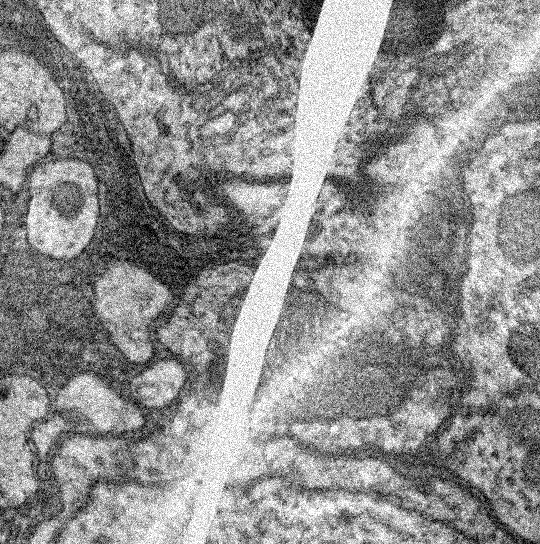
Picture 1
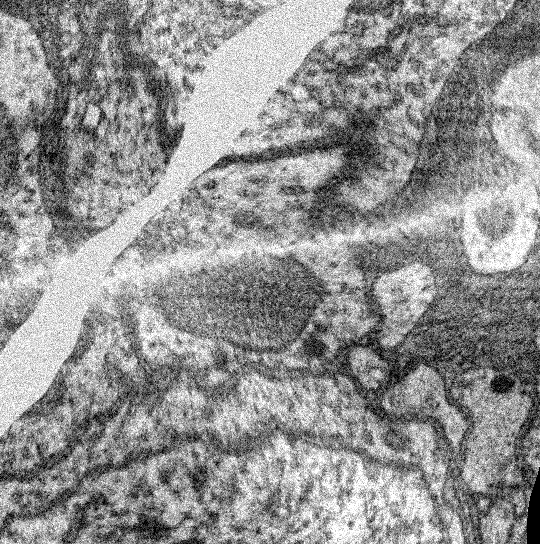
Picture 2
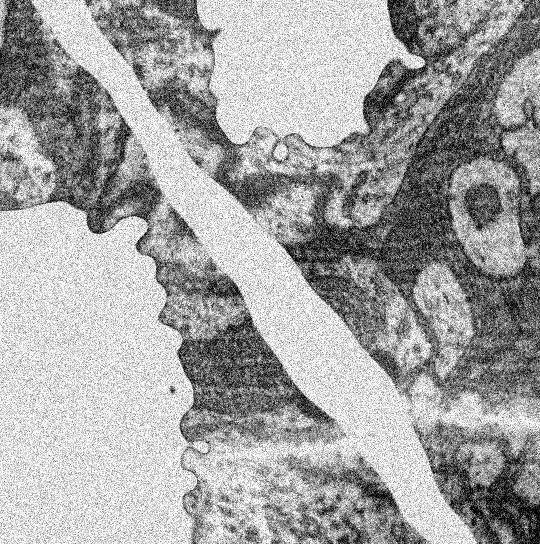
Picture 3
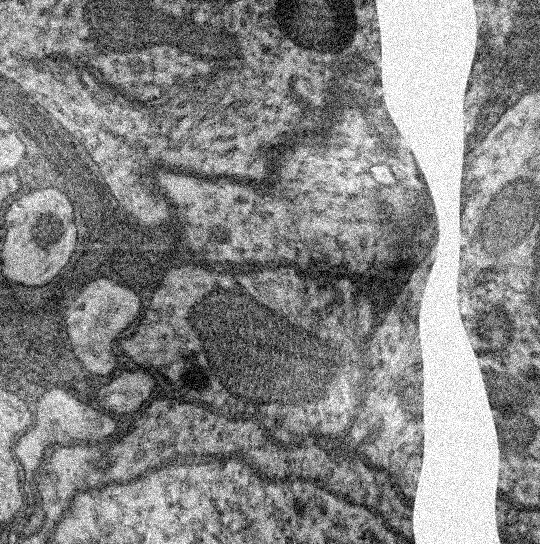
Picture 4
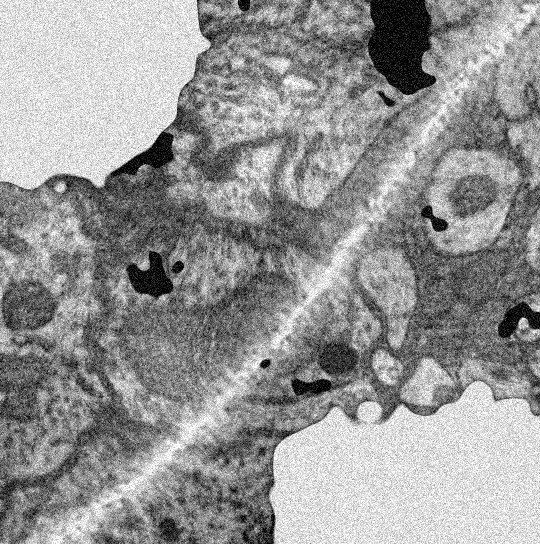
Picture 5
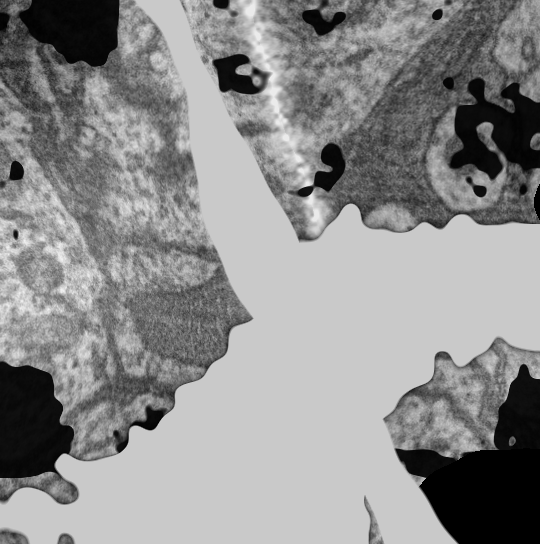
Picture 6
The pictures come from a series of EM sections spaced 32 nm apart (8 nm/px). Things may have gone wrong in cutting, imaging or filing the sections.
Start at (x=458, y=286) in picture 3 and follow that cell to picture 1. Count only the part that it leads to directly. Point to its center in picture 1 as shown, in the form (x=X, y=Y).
(x=129, y=294)

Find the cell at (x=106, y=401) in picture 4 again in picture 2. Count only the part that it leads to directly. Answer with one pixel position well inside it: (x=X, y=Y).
(x=370, y=370)

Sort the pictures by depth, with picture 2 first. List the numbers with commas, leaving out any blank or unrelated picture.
2, 4, 6, 1, 5, 3

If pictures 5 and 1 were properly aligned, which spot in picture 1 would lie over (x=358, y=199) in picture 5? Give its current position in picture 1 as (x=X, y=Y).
(x=136, y=204)

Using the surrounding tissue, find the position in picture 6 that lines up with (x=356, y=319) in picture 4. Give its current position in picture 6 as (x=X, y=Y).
(x=122, y=272)

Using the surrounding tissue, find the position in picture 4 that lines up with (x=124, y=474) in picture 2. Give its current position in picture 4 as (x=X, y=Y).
(x=351, y=510)

